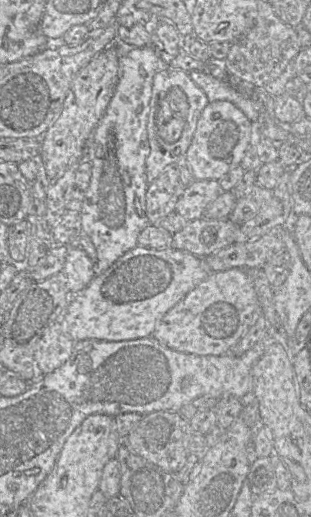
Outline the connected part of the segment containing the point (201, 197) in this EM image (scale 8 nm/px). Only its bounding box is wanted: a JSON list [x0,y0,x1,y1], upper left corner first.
[175,180,222,221]

